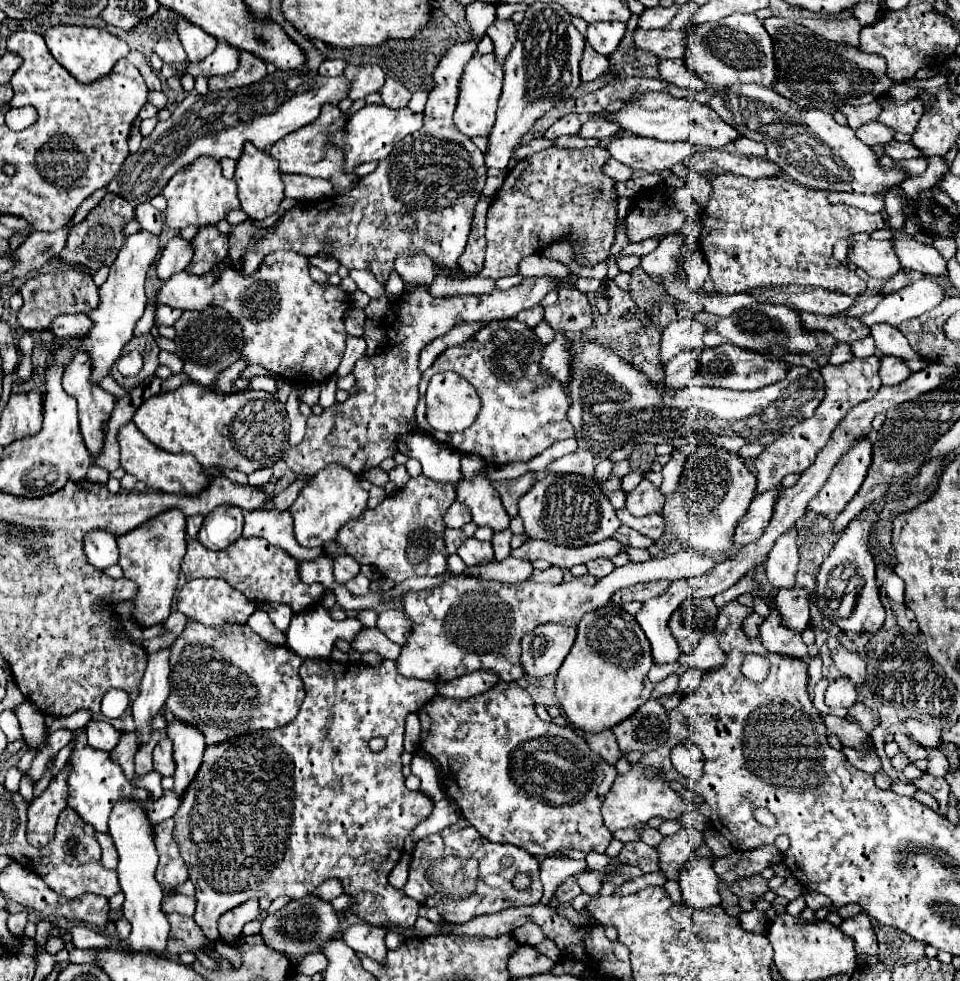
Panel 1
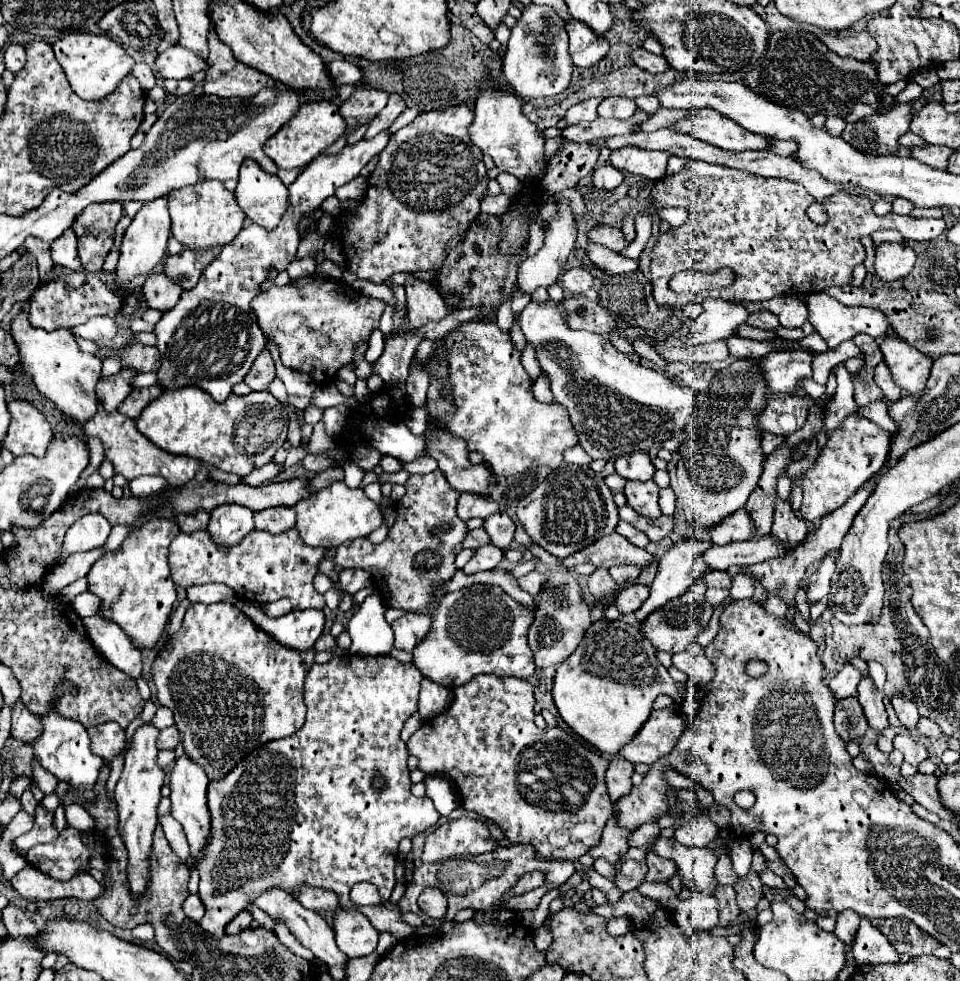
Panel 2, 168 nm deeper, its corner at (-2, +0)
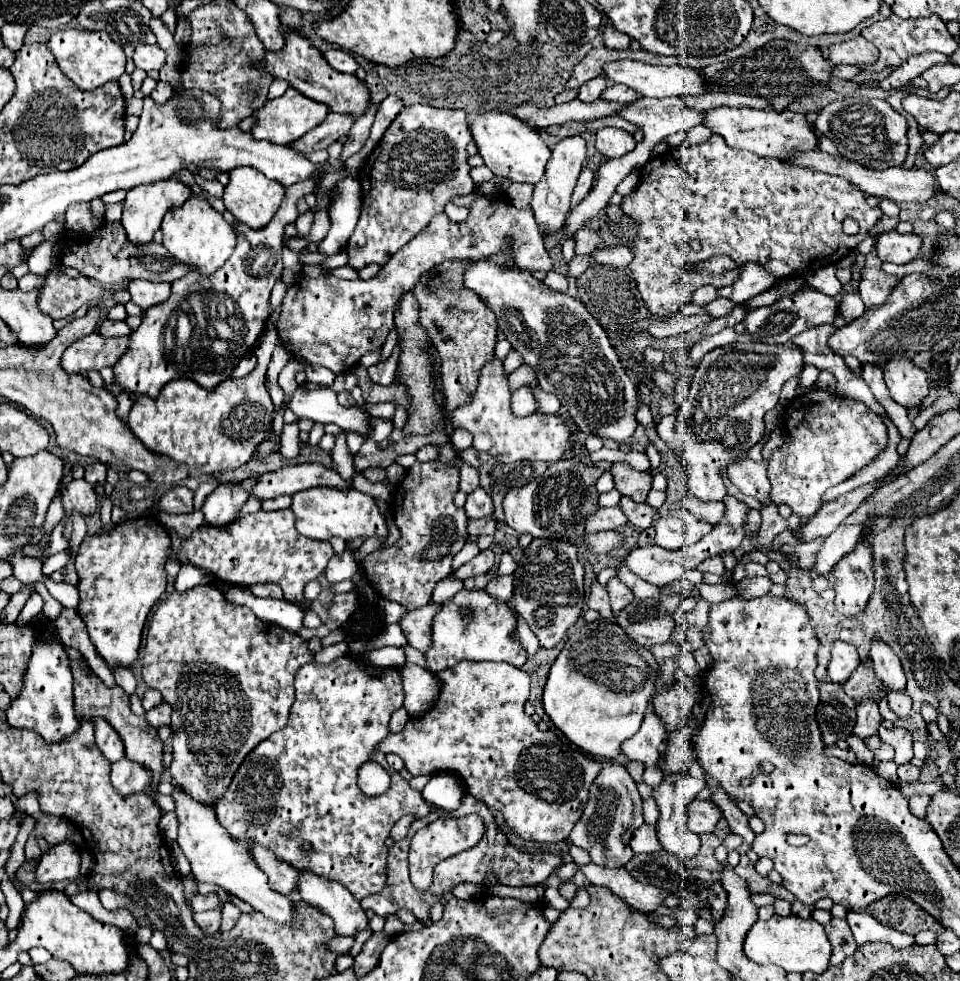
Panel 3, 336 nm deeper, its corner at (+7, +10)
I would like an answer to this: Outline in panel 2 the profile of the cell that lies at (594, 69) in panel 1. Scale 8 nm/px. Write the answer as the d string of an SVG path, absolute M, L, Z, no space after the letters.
M577 19L565 21L565 27L569 33L569 55L577 67L589 69L607 55L609 41L603 35L595 35L591 27Z

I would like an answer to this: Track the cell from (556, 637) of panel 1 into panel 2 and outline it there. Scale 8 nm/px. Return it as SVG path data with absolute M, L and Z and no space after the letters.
M529 547L539 561L539 569L547 575L547 583L543 583L543 591L539 593L539 601L535 605L535 621L529 629L529 647L535 655L537 667L549 667L563 663L579 645L583 633L591 625L589 605L583 599L579 581L573 577L569 569L563 569L557 557L551 557L543 547Z

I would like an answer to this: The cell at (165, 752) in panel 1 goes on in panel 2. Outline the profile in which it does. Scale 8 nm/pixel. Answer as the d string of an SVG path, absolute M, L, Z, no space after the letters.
M175 725L159 731L159 739L157 739L159 749L175 749L177 745L179 745L179 731Z

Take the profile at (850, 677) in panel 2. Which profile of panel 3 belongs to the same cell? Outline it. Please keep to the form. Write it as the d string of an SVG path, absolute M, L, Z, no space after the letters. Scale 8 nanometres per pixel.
M836 641L832 645L832 659L828 665L828 677L830 681L836 683L844 683L846 677L850 677L850 673L860 665L858 653L854 649L854 645L844 643L844 641Z

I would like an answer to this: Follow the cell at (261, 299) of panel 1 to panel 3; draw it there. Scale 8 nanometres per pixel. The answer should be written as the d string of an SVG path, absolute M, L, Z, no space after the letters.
M486 195L472 203L470 217L464 223L454 223L444 213L434 217L426 231L414 237L406 249L394 253L394 257L382 265L380 273L368 281L344 281L332 275L320 275L316 279L298 277L284 297L282 313L276 323L278 337L300 361L328 367L334 373L346 371L358 363L366 351L382 347L388 331L394 329L394 305L418 283L424 271L450 259L488 257L504 247L504 239L512 239L512 257L524 271L548 273L554 269L554 261L544 249L534 213L530 209L516 209L502 195Z

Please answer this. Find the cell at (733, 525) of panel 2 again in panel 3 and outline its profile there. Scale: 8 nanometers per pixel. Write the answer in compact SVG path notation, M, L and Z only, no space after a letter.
M690 495L686 497L684 507L686 507L694 517L708 521L712 527L716 527L718 521L720 521L720 519L724 517L724 513L726 513L726 505L724 505L722 501L718 501L718 503L702 503L702 501L698 501L696 497L690 497Z

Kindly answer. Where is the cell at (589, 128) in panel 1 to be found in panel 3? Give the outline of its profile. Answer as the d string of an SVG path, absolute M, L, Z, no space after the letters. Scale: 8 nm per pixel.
M610 85L604 89L600 97L606 101L614 101L614 103L632 103L638 99L638 93L634 93L634 89L626 85Z

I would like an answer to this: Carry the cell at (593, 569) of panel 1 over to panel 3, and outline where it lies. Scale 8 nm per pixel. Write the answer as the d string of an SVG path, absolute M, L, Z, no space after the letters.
M598 579L592 581L588 607L590 607L590 609L596 609L596 611L600 613L600 617L604 617L604 619L612 619L612 611L610 611L610 603L608 603L608 591L606 591L604 585L598 583Z

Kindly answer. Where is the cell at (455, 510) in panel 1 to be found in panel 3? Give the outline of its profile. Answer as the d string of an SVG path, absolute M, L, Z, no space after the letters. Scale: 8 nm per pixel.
M462 465L460 467L460 491L470 495L474 489L478 489L478 473L474 473L474 469L470 469L470 465Z

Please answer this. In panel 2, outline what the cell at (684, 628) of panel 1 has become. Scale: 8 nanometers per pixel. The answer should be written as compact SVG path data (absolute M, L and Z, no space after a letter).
M701 575L683 595L671 599L671 603L665 603L663 607L659 607L659 611L651 611L651 615L647 615L647 619L641 623L641 631L657 651L679 653L687 645L691 645L693 639L709 625L711 615L713 607L705 601L705 583Z

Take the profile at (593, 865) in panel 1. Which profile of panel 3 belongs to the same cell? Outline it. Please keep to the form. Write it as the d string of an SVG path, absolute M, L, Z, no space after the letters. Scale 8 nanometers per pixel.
M588 863L582 867L582 873L590 883L608 887L612 893L622 897L628 905L634 905L644 913L654 913L660 905L664 905L664 899L670 895L670 891L666 889L636 881L630 873L626 873L624 867L608 869L602 865Z

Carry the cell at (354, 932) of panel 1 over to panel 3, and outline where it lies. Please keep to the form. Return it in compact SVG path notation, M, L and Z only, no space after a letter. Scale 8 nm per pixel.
M300 873L298 883L300 897L326 913L334 921L334 931L340 937L356 937L368 927L368 917L360 903L348 893L346 887L322 881L320 877L310 877L310 873Z

